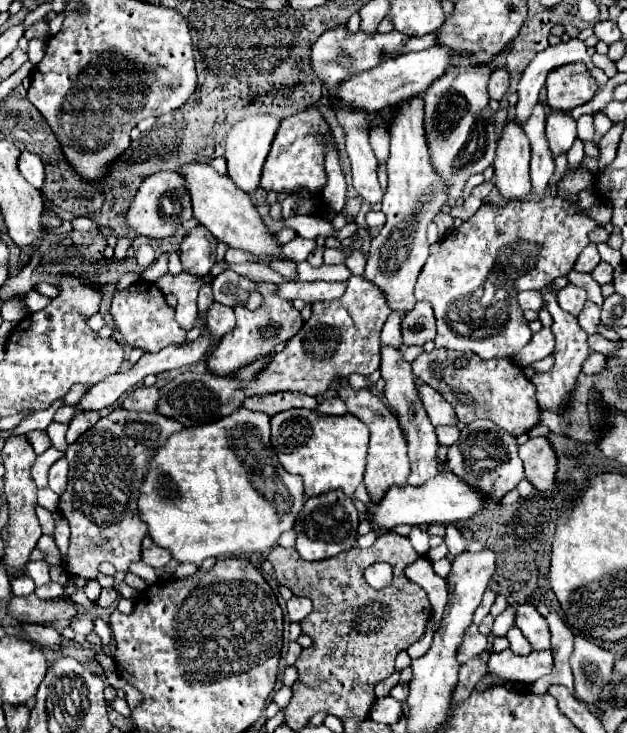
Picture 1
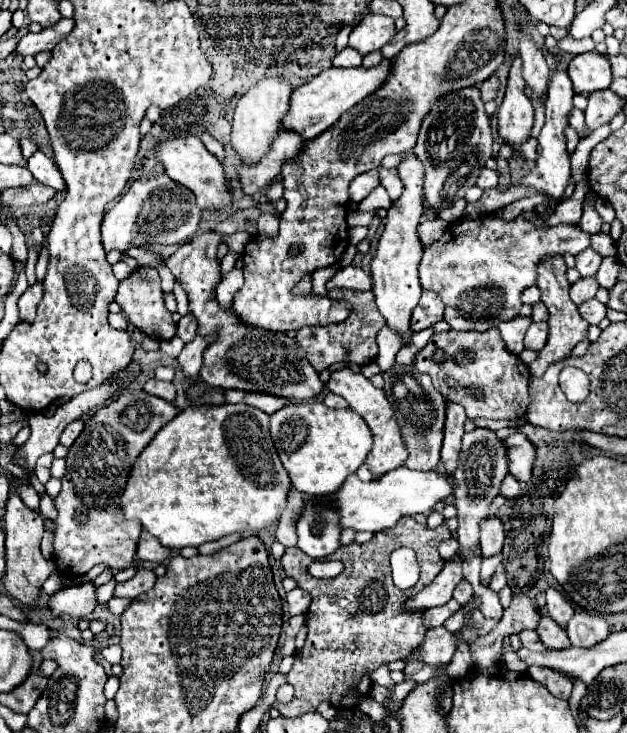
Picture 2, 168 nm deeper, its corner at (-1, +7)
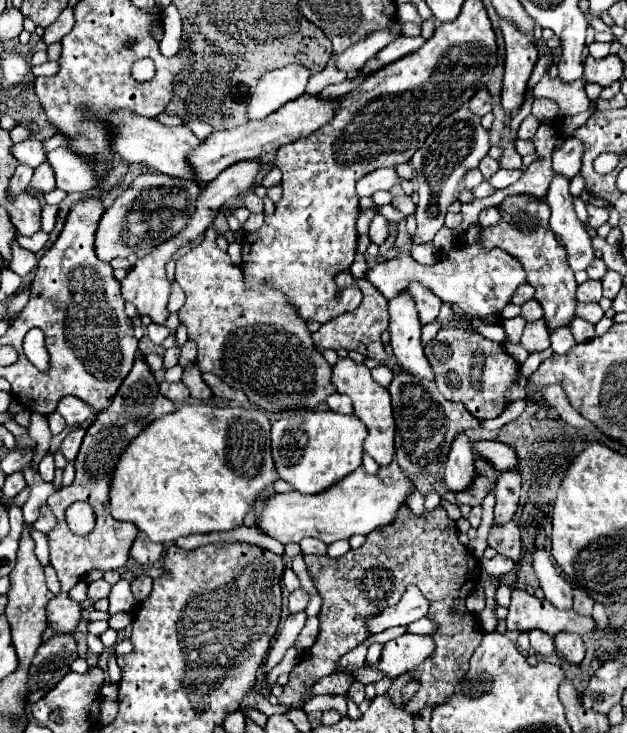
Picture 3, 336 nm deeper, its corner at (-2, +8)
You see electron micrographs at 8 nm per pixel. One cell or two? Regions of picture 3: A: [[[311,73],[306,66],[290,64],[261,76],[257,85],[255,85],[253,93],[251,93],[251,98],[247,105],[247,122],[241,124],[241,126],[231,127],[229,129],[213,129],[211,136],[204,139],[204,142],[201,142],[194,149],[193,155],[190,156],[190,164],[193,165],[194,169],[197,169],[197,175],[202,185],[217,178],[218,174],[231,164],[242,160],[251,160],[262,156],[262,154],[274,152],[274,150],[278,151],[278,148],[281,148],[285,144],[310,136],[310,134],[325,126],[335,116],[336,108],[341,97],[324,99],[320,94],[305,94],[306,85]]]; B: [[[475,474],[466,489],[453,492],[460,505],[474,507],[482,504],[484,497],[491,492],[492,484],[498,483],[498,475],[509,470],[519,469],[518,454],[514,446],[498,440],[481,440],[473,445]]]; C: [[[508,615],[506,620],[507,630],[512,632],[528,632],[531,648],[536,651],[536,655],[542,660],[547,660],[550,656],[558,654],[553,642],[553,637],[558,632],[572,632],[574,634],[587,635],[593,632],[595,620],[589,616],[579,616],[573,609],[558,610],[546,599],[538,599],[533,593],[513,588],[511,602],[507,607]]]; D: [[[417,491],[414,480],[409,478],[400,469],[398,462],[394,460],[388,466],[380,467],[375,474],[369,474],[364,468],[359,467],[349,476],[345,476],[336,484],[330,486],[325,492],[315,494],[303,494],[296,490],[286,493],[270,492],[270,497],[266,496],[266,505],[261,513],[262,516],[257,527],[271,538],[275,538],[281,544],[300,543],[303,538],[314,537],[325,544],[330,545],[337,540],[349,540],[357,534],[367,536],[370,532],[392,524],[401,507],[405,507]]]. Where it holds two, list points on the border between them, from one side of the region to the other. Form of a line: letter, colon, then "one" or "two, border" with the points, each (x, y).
A: two, border (304, 93), (286, 101), (276, 111), (264, 118), (247, 121)
B: two, border (473, 449), (483, 455), (499, 472)
C: two, border (529, 633), (532, 629), (537, 628), (553, 636)
D: one

